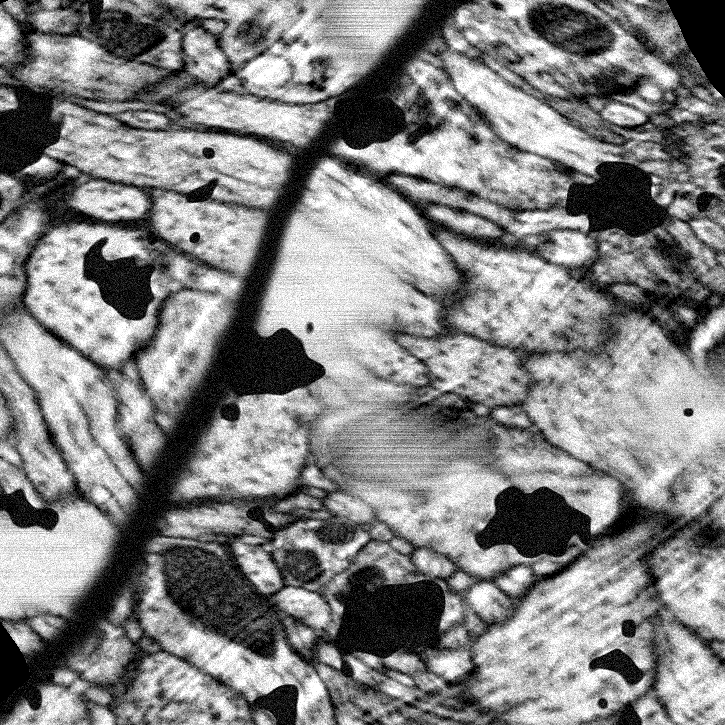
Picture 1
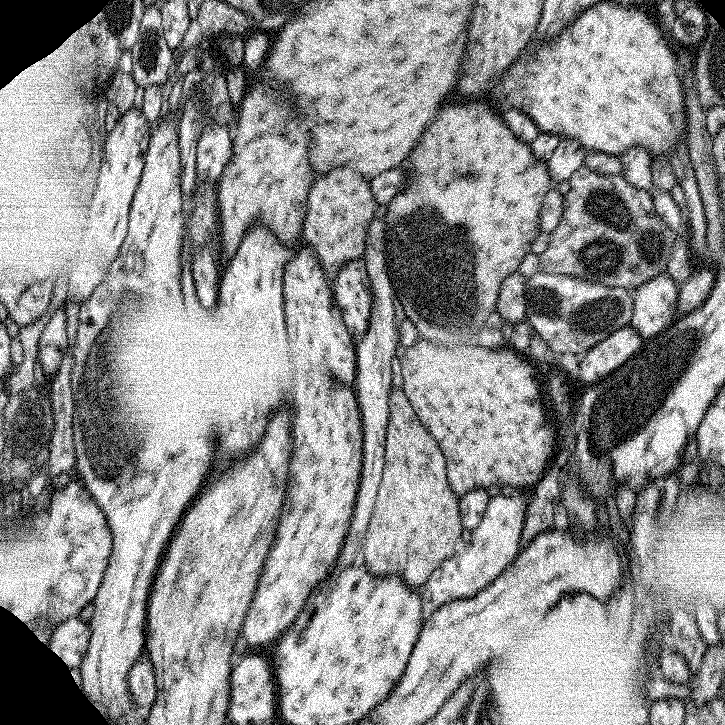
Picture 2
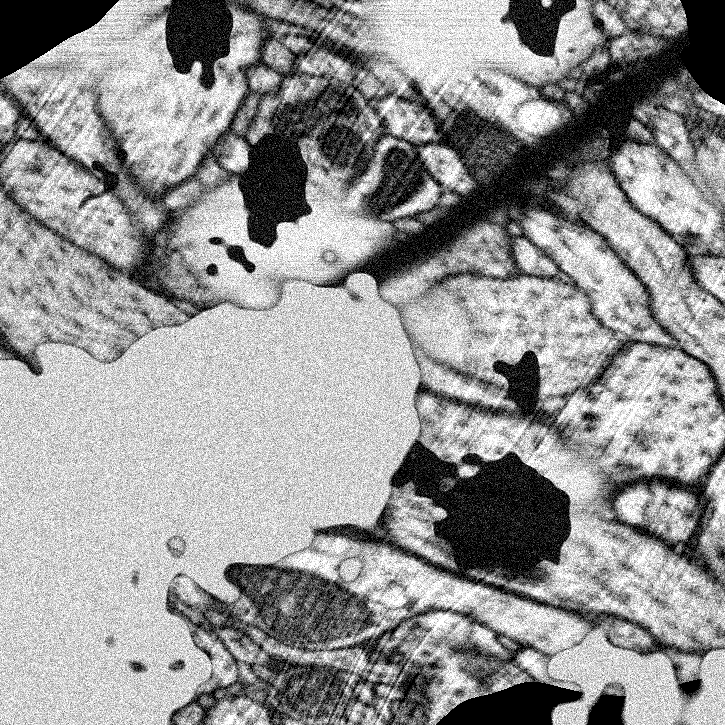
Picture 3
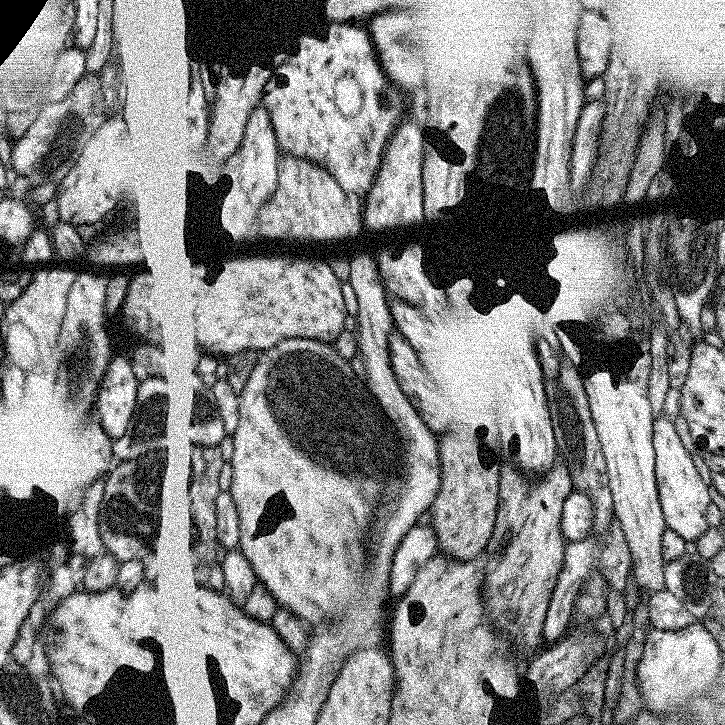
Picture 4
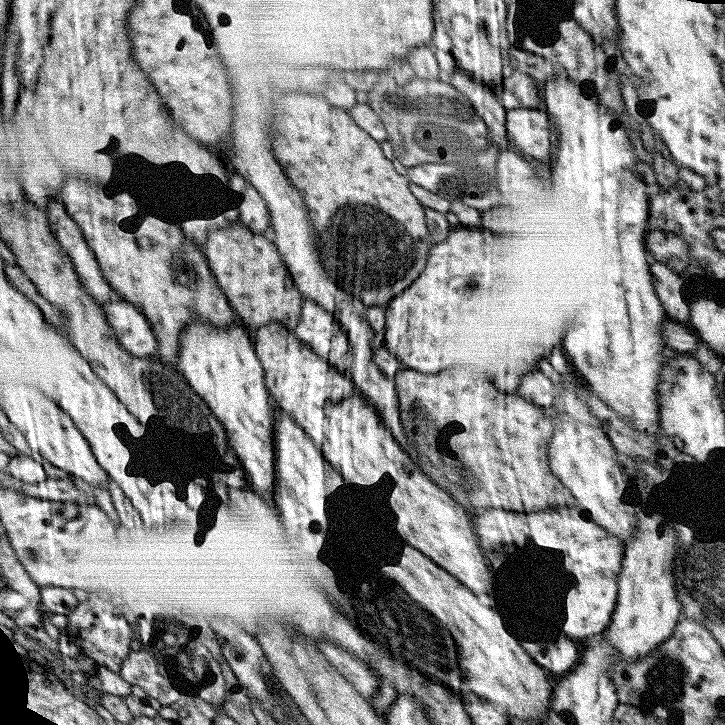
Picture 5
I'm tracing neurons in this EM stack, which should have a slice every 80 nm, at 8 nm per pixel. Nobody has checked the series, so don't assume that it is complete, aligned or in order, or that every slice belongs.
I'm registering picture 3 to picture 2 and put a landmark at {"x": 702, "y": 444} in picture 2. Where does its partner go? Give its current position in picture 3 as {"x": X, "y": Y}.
{"x": 552, "y": 82}

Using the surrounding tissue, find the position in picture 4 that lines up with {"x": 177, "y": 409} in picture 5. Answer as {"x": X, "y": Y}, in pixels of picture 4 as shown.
{"x": 573, "y": 438}

